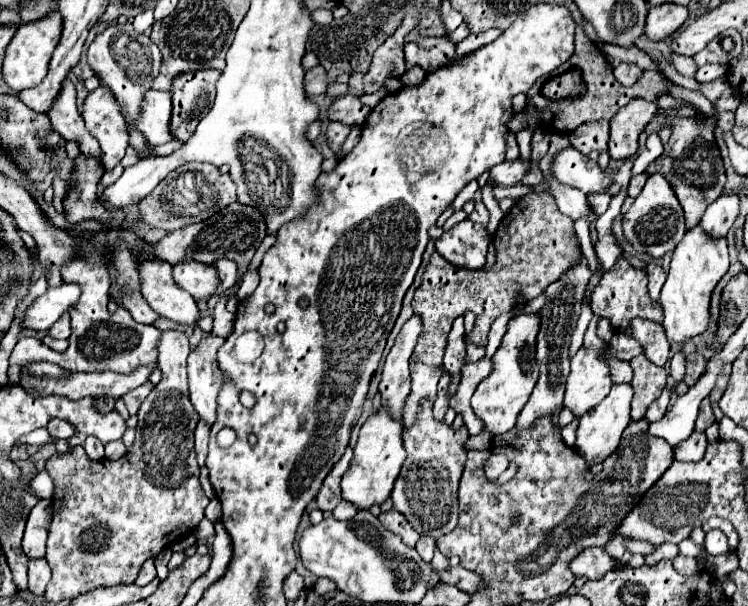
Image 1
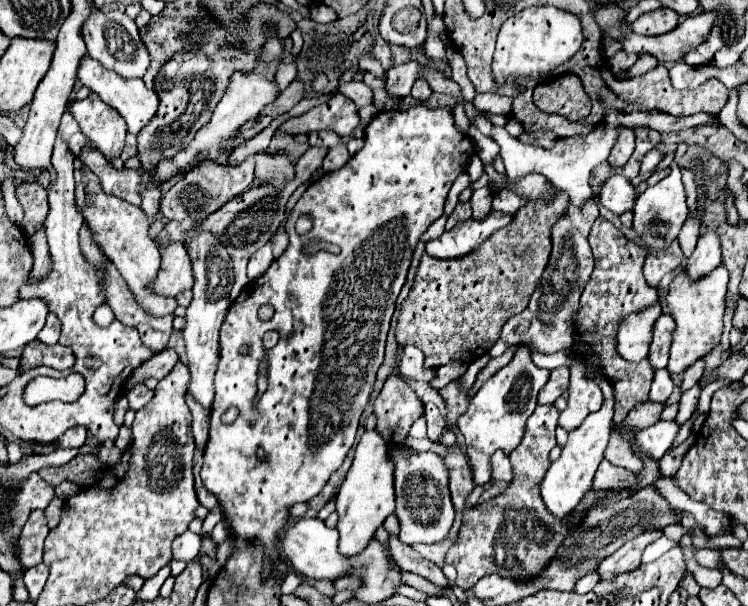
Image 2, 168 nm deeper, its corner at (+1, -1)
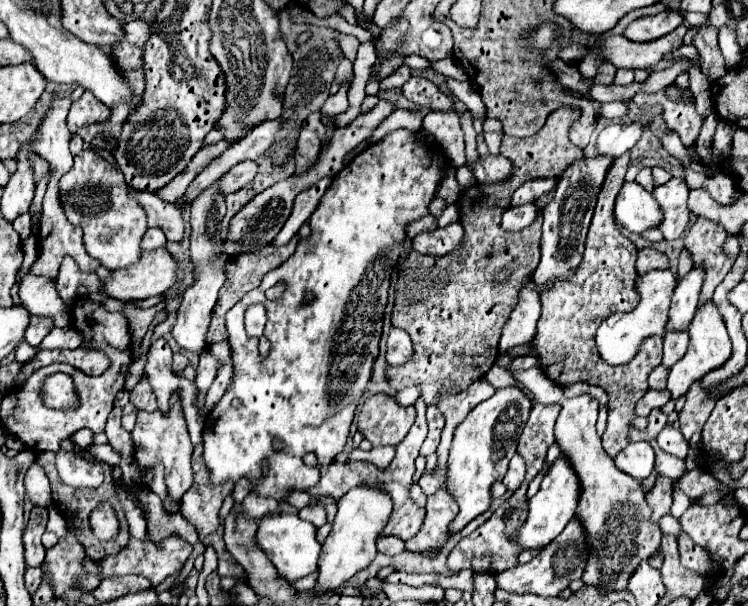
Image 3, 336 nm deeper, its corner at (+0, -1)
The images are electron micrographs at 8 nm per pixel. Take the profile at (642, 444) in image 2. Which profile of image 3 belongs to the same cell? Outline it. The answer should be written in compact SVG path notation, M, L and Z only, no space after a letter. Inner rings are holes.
M632 442L614 458L614 462L626 474L642 480L652 472L654 448L648 442Z

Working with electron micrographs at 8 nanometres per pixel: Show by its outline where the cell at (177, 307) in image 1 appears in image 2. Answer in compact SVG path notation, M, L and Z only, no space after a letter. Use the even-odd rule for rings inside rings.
M75 158L75 204L83 214L83 220L87 228L91 230L93 242L101 248L101 252L115 264L119 274L125 278L129 290L135 294L139 304L145 312L151 312L153 316L173 314L177 308L175 298L163 298L147 292L147 284L155 278L155 272L159 270L159 250L153 238L149 238L147 230L147 216L139 206L127 204L125 200L119 200L117 196L105 194L101 188L99 178L87 170L83 160Z

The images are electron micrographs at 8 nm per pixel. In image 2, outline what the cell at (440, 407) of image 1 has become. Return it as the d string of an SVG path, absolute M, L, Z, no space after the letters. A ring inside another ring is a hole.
M431 402L425 404L425 418L427 418L427 438L431 442L437 442L441 432L443 432L443 428L447 426L445 418L441 416L439 408L435 404L431 404Z

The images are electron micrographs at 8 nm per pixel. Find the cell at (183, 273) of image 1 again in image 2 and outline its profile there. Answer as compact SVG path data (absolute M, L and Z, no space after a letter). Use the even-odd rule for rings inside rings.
M181 242L159 244L159 254L161 254L161 266L159 266L157 278L149 282L147 288L159 296L177 296L183 290L191 290L191 262L187 260L185 246Z

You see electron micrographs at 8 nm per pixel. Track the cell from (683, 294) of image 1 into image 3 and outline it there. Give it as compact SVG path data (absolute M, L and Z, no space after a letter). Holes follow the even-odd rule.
M714 300L704 302L696 310L696 316L692 318L692 324L688 326L688 334L690 334L688 352L670 368L670 376L668 376L668 390L672 394L672 400L676 400L678 396L686 394L690 384L700 380L706 372L722 366L728 360L730 352L732 352L732 344L730 344L730 336L728 336L724 318L720 316L720 310L716 310Z

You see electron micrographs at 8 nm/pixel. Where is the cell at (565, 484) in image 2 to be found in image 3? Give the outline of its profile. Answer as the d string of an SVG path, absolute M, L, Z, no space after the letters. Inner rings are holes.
M560 454L558 460L552 464L552 468L546 472L538 494L530 498L530 512L524 526L514 536L516 542L524 550L550 544L566 528L568 520L572 520L572 516L576 514L578 500L580 500L580 478L576 476L576 470L572 468L570 460L564 454Z

